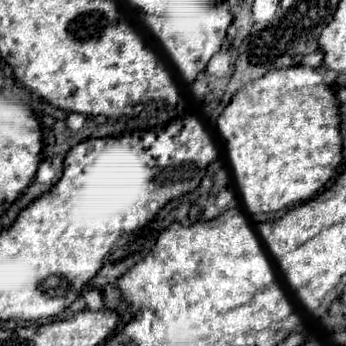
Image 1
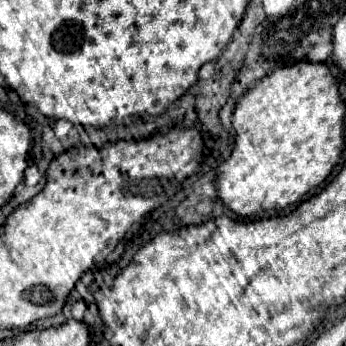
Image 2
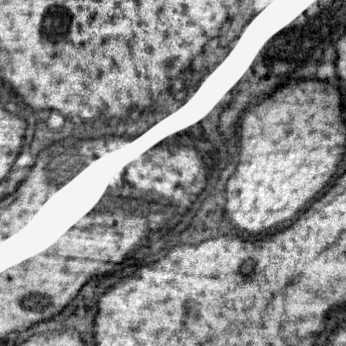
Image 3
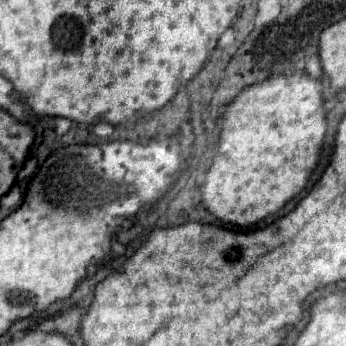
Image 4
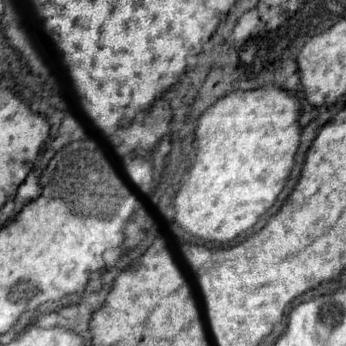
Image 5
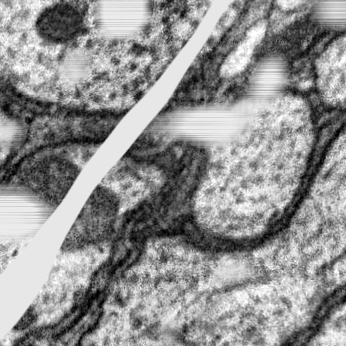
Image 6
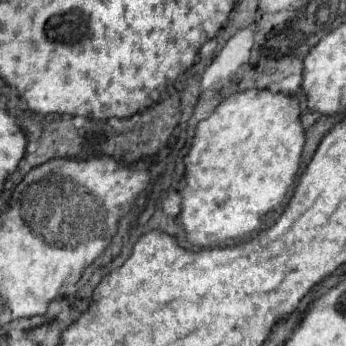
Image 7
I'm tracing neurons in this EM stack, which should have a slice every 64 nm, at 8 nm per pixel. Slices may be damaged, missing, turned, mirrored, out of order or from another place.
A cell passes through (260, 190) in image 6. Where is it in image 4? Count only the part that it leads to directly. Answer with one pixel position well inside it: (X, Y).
(273, 133)

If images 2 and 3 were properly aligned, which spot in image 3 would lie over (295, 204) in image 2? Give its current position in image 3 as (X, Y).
(301, 211)

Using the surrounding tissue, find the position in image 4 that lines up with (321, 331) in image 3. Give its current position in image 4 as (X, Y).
(308, 317)

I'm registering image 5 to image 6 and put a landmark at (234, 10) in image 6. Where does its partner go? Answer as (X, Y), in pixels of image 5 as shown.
(214, 14)

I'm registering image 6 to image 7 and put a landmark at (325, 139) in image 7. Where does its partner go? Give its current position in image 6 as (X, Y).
(331, 144)

